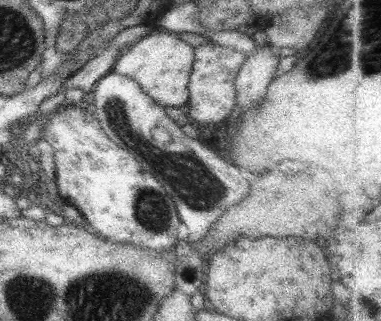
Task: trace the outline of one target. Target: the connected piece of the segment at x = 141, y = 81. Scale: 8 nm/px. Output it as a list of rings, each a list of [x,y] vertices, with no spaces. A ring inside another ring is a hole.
[[[151,29],[143,38],[135,42],[125,54],[118,55],[113,63],[112,71],[132,78],[140,86],[143,94],[147,94],[162,107],[186,106],[188,100],[188,78],[191,74],[194,59],[194,48],[177,38],[176,33],[159,29]]]

